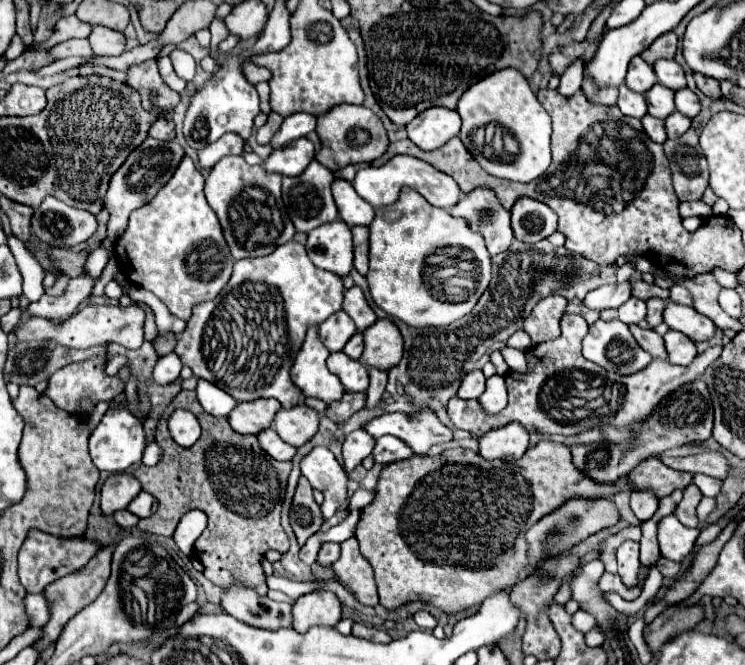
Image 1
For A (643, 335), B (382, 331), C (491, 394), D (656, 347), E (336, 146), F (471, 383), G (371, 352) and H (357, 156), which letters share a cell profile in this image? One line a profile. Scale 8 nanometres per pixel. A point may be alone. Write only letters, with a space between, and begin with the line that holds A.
A D
B G
C
E H
F

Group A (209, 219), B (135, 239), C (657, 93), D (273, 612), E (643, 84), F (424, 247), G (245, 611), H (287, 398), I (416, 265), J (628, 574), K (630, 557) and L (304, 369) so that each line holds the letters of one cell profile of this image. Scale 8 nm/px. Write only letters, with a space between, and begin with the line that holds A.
A B
C
D G
E
F I
H
J K
L

